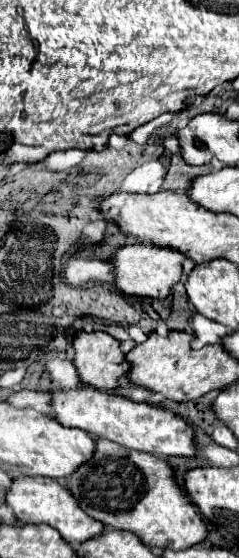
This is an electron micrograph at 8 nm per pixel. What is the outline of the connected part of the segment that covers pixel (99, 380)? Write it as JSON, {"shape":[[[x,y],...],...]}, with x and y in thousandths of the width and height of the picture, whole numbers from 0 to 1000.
{"shape":[[[310,593],[293,618],[310,625],[310,658],[335,686],[393,697],[477,697],[485,679],[519,676],[536,651],[494,611],[435,593]]]}

